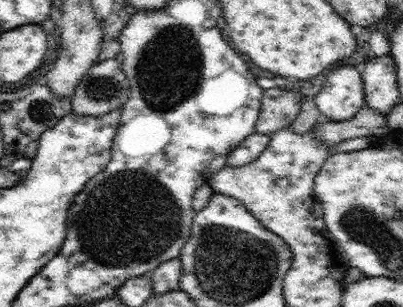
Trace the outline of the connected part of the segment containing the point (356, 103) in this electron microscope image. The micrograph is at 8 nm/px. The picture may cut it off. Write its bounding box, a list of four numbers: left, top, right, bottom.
[313,66,366,122]

